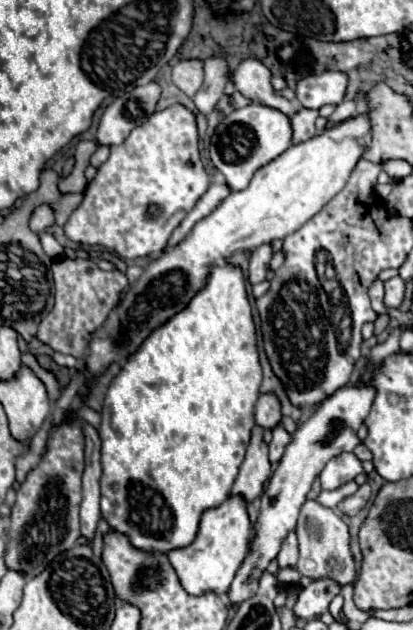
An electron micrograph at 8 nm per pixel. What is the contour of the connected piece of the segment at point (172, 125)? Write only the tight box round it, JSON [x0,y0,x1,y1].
[64,104,208,258]

